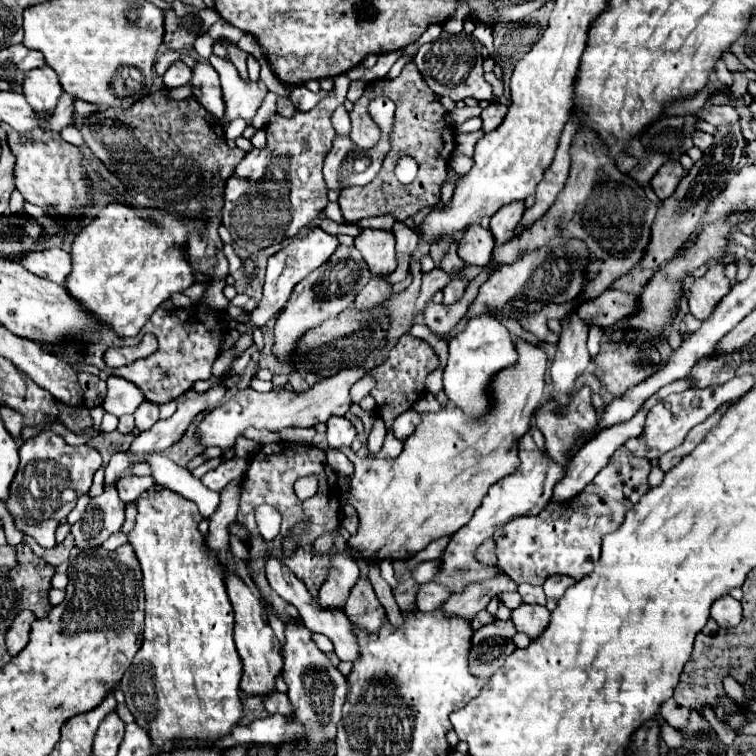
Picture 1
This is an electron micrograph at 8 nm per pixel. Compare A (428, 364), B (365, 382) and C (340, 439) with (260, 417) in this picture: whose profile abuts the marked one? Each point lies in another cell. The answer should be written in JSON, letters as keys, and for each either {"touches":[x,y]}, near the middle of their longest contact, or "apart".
{"A":{"touches":[377,365]},"B":{"touches":[353,384]},"C":{"touches":[334,415]}}

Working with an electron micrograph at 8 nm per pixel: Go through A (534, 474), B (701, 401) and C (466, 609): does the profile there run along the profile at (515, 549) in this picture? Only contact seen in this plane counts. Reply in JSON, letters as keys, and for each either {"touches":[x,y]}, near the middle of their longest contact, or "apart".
{"A":{"touches":[520,516]},"B":{"touches":[635,454]},"C":{"touches":[509,578]}}

